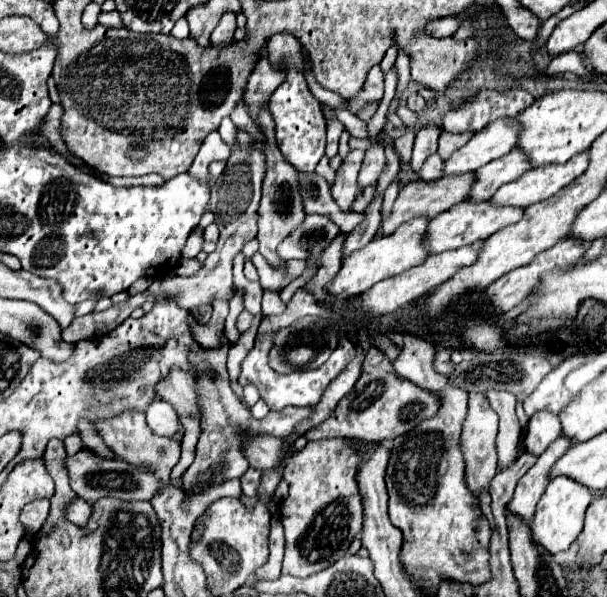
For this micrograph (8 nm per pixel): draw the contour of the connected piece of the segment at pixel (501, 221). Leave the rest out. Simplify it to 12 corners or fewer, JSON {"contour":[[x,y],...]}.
{"contour":[[460,202],[430,220],[428,254],[518,222],[522,208]]}

